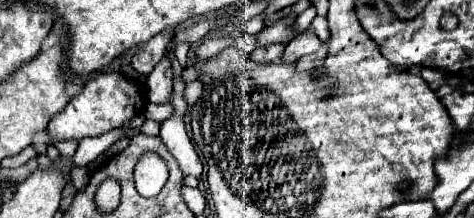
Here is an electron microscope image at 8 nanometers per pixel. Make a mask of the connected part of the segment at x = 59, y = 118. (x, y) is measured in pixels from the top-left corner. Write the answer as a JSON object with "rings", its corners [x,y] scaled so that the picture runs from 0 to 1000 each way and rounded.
{"rings":[[[249,330],[232,339],[207,339],[203,358],[186,367],[165,440],[156,440],[139,495],[110,532],[101,569],[105,651],[118,642],[173,642],[181,624],[211,624],[219,606],[232,606],[236,587],[253,587],[278,560],[283,532],[291,532],[308,495],[308,404],[295,394],[287,367],[257,358]]]}

